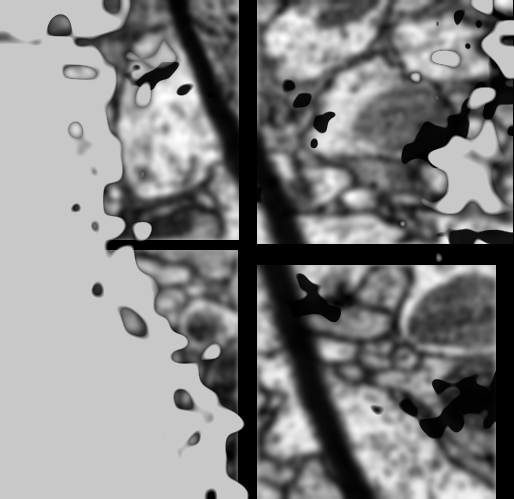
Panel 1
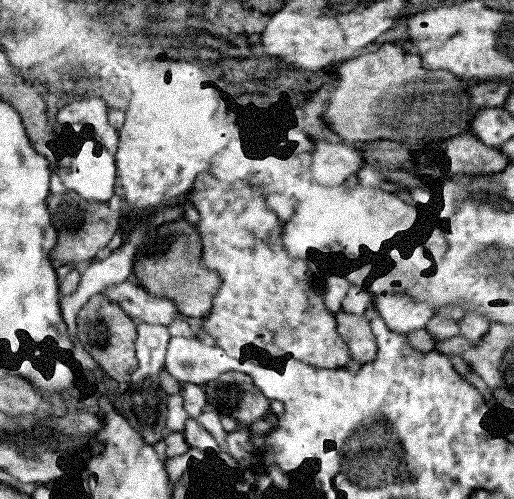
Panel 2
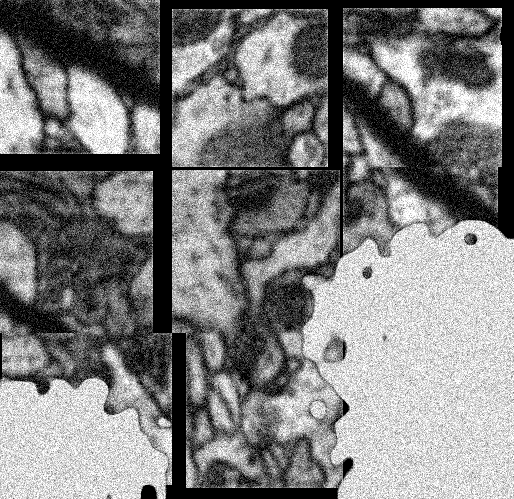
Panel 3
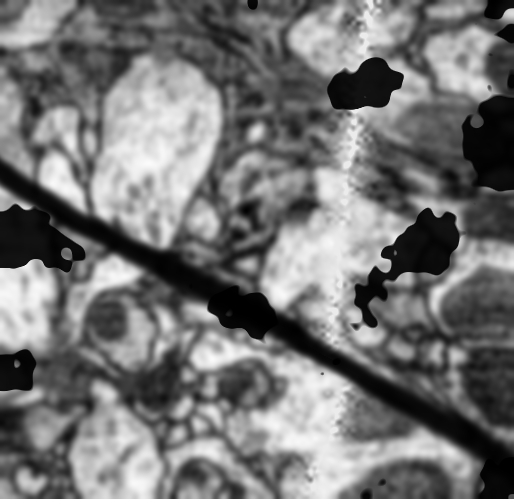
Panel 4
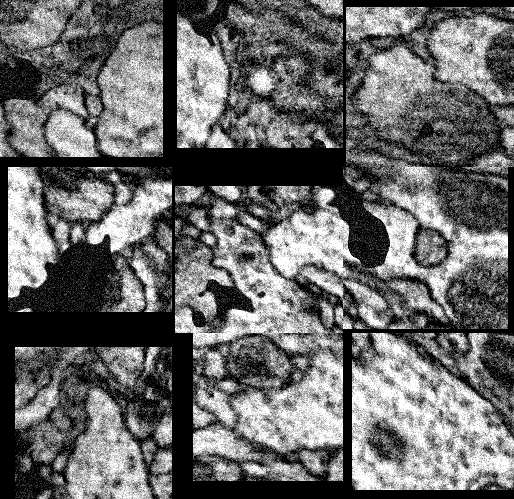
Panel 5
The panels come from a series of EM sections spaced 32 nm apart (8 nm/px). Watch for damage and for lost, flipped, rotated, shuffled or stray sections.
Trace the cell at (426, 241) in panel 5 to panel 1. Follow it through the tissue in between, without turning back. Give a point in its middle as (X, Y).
(386, 285)

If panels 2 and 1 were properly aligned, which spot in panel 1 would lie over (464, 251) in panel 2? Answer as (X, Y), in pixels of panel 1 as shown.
(432, 285)

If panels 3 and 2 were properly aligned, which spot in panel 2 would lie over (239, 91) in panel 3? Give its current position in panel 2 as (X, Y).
(419, 59)

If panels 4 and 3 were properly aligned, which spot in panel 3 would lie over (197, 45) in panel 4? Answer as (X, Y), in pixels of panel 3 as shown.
(12, 198)

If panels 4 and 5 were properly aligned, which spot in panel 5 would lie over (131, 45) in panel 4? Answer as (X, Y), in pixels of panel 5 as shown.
(119, 32)

